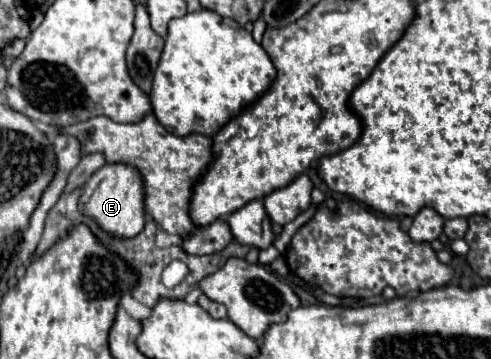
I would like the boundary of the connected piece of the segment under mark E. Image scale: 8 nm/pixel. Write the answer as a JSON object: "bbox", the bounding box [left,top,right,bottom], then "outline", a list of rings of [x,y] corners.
{"bbox":[80,164,144,238],"outline":[[[104,164],[100,170],[92,174],[80,194],[80,212],[90,216],[106,234],[132,238],[142,232],[144,228],[144,192],[142,192],[142,178],[136,168],[128,164]]]}

